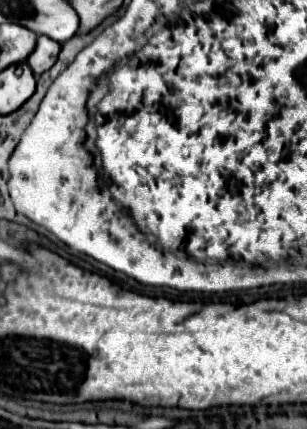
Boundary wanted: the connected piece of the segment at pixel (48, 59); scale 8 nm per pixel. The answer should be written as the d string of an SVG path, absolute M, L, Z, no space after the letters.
M38 36L38 44L36 44L36 50L28 56L28 66L32 68L34 76L38 78L42 72L50 70L54 66L54 62L58 60L58 54L60 54L60 44L46 38L46 36Z

